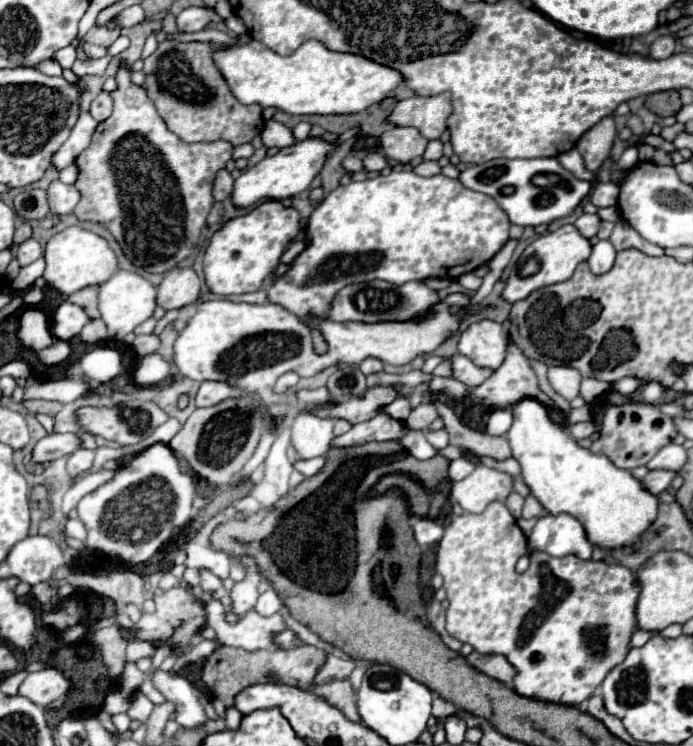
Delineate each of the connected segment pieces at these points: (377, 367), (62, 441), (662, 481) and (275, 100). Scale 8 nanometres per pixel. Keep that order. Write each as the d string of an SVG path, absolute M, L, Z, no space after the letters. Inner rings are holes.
M365 358L361 364L359 364L359 370L363 374L373 374L373 372L381 372L383 370L383 362L377 360L377 358Z
M47 434L33 448L33 462L49 462L81 448L79 434Z
M651 470L643 480L641 480L641 484L643 484L643 488L647 490L647 492L651 492L651 494L661 494L663 490L667 490L669 488L669 484L671 484L671 480L675 478L675 472L671 472L671 470Z
M257 40L217 46L211 54L229 90L241 104L271 106L287 114L353 114L387 98L401 84L401 74L357 54L331 52L317 40L303 42L293 54L279 56Z

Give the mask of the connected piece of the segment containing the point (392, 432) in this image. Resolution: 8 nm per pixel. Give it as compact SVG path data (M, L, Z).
M377 414L371 420L365 420L361 424L355 424L349 432L333 438L331 448L345 448L345 446L357 446L357 444L365 444L365 442L373 442L373 440L397 440L399 436L403 436L405 424L401 420L389 418L385 414Z

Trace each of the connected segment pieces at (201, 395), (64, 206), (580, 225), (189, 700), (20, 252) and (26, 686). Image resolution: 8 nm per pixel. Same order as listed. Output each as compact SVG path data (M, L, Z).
M203 382L195 396L195 406L215 406L225 398L241 396L241 390L233 390L233 386L225 386L225 382Z
M51 182L47 188L47 196L49 196L49 206L53 214L71 214L73 208L79 202L79 192L75 186L63 184L63 182Z
M581 214L577 218L577 222L575 222L575 228L579 230L581 236L593 238L597 234L597 230L599 230L599 222L601 222L601 218L597 214Z
M155 670L151 674L151 682L169 702L177 706L175 720L181 728L195 730L207 722L205 708L199 700L199 690L187 678L183 678L181 674Z
M35 238L25 240L23 244L19 244L17 248L17 262L19 266L27 266L31 262L35 262L39 256L43 256L43 248Z
M45 668L41 672L27 674L27 678L19 686L17 694L29 698L33 704L37 704L41 708L45 708L49 704L48 710L59 709L63 706L66 695L61 701L55 702L55 700L61 698L69 690L69 686L71 686L69 680L65 680L57 668Z

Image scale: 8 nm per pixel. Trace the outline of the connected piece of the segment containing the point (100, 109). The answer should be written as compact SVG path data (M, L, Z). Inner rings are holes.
M101 92L93 102L91 102L91 116L97 120L97 122L103 122L111 116L113 112L113 100L109 96L109 92Z

